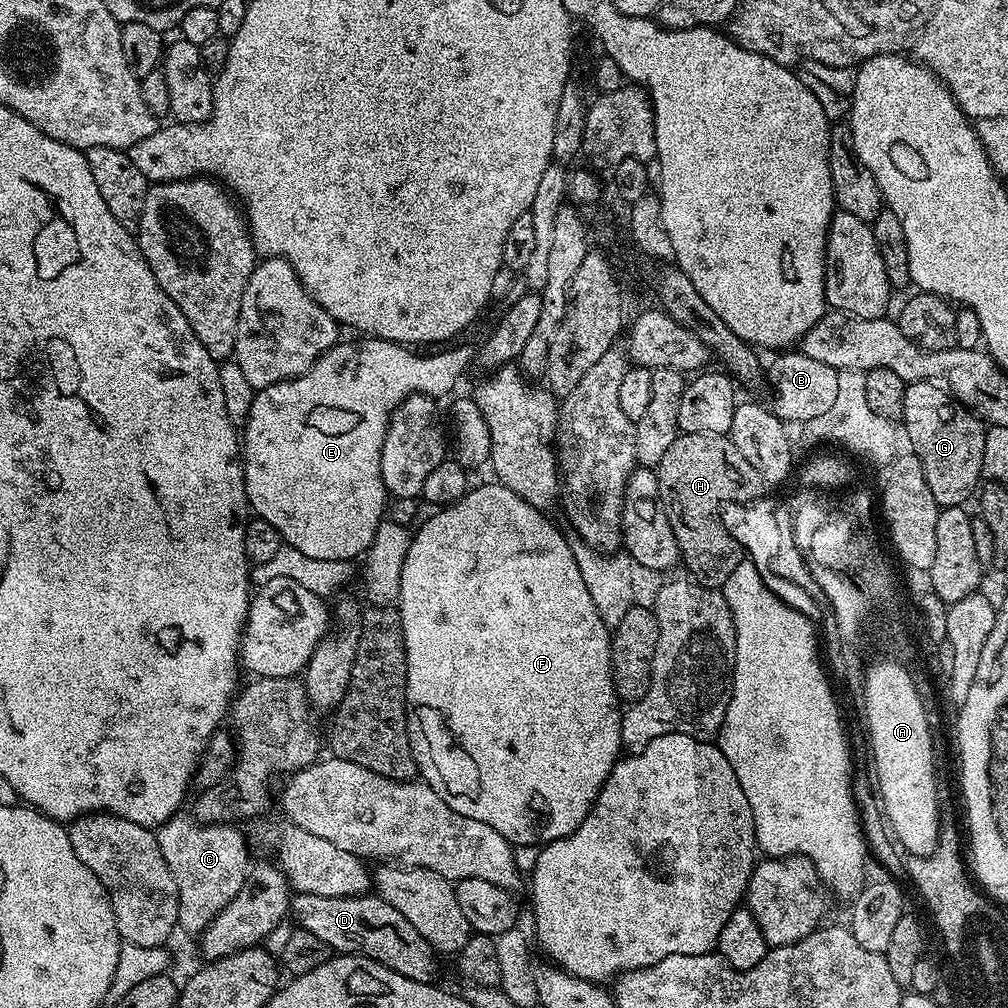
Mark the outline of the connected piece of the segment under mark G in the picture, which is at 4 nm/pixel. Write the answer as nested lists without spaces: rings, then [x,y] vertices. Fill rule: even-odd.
[[[920,380],[917,384],[908,384],[904,390],[904,415],[902,425],[908,431],[911,451],[922,462],[926,474],[926,486],[934,494],[934,502],[940,509],[958,508],[967,505],[974,493],[981,487],[983,473],[983,451],[986,450],[986,425],[970,408],[964,407],[951,392],[939,383]]]

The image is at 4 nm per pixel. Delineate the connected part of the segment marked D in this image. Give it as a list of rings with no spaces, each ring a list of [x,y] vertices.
[[[296,892],[290,905],[290,916],[299,927],[322,938],[322,942],[331,946],[333,953],[359,953],[394,970],[394,974],[402,974],[402,978],[410,978],[410,982],[437,983],[440,964],[436,961],[436,949],[379,894],[322,898],[322,894]]]

